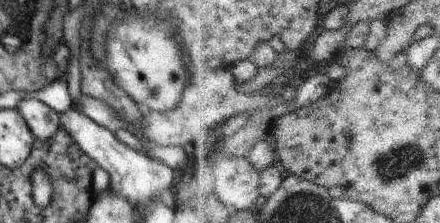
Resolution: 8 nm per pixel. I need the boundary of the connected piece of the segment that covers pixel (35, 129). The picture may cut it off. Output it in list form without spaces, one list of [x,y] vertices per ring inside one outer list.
[[[25,98],[20,102],[17,110],[29,125],[35,140],[42,143],[53,141],[52,138],[61,128],[60,114],[44,105],[40,100]]]

